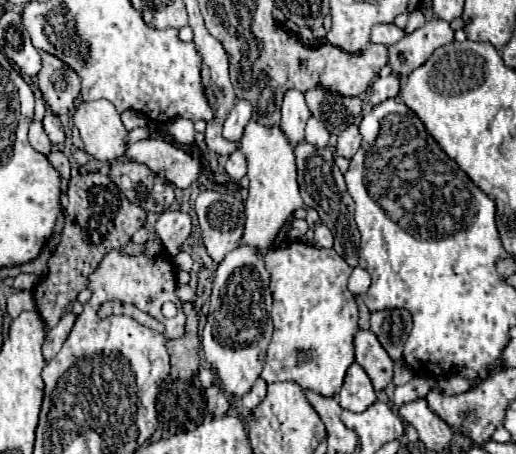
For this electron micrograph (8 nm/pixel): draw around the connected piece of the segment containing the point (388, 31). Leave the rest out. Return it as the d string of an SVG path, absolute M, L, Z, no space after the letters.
M386 23L386 25L376 25L370 33L370 41L372 43L382 43L382 45L394 45L404 37L404 31L400 27L396 27L394 23Z

